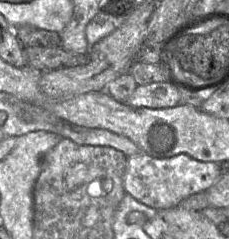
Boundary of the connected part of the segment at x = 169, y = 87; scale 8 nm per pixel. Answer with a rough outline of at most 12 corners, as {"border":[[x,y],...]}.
{"border":[[167,81],[138,85],[126,102],[151,109],[179,103],[179,88]]}

